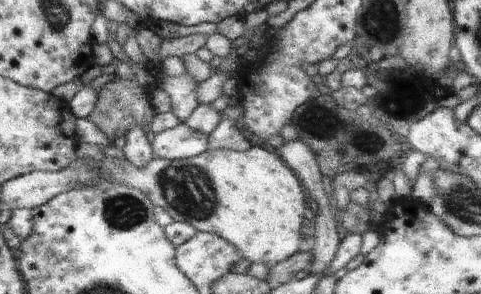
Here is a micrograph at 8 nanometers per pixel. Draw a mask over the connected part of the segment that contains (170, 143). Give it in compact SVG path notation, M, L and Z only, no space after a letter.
M180 123L156 134L151 147L156 159L184 160L206 151L209 138L187 124Z

